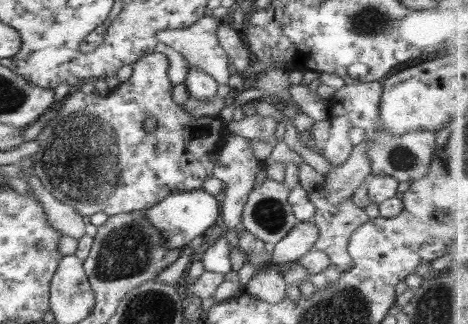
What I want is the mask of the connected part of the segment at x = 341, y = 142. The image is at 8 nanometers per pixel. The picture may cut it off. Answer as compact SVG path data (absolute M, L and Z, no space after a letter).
M338 116L330 119L331 133L328 140L323 142L322 156L330 162L330 166L342 166L350 153L353 145L350 142L350 129L352 124L348 122L348 116Z

